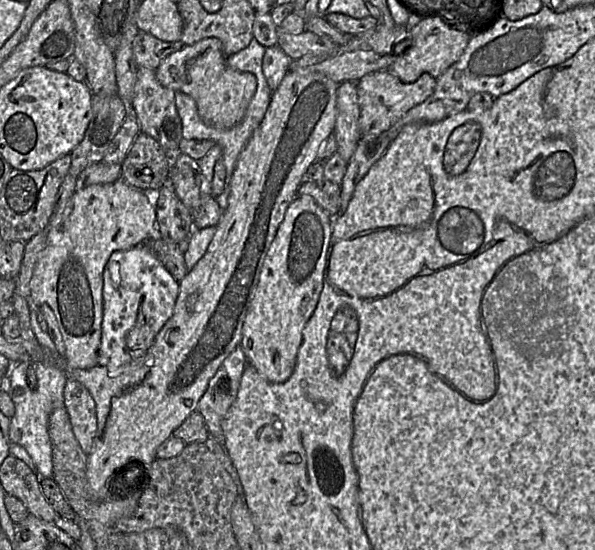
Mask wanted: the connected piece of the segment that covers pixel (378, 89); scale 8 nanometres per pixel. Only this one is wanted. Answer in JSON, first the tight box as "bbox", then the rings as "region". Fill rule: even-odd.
{"bbox":[356,70,436,135],"region":[[[380,70],[364,75],[356,82],[356,87],[360,105],[361,135],[381,134],[388,131],[407,111],[432,95],[436,79],[430,74],[422,74],[415,82],[404,83],[388,70]]]}

